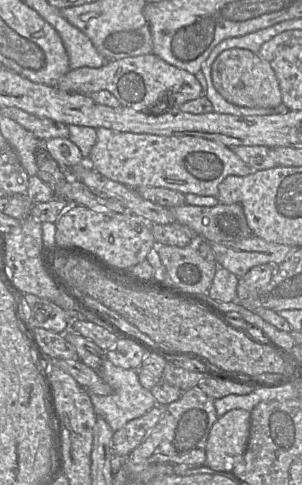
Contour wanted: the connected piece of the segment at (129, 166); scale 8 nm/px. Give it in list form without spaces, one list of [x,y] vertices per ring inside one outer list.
[[[96,128],[97,140],[88,156],[90,167],[132,189],[164,187],[183,194],[217,197],[218,186],[229,175],[246,176],[252,169],[230,147],[191,135],[154,135]]]

